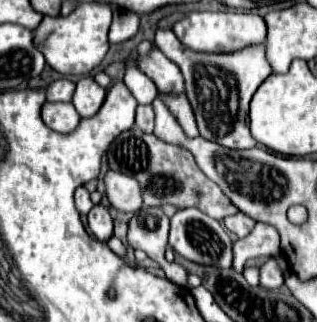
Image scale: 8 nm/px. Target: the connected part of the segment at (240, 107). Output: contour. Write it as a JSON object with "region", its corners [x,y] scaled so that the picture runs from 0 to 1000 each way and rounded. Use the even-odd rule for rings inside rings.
{"region":[[[495,90],[489,140],[565,202],[584,245],[584,295],[609,332],[628,419],[685,438],[716,463],[792,463],[804,432],[792,425],[779,357],[785,314],[811,270],[855,233],[855,202],[836,177],[836,134],[785,140],[735,165],[628,165],[571,140],[539,90]]]}

